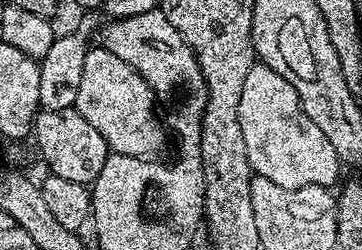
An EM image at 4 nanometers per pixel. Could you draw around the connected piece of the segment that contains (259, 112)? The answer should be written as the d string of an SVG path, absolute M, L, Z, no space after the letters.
M257 62L250 68L248 77L245 78L238 106L238 124L241 126L241 134L244 135L246 156L249 158L254 175L265 177L285 189L300 189L301 186L309 185L330 188L335 186L341 161L332 142L309 118L301 106L300 99L297 98L297 90L267 64Z

